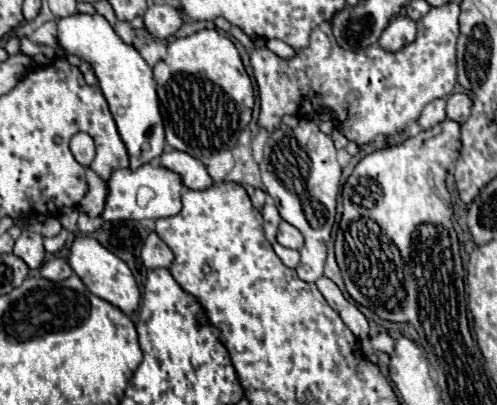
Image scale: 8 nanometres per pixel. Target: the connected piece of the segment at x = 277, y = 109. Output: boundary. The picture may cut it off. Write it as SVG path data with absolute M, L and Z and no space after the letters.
M455 2L431 8L423 18L417 20L417 40L395 54L385 52L379 46L369 46L357 52L345 52L337 48L337 42L329 32L329 22L323 22L311 32L309 48L299 50L293 60L277 58L267 48L255 48L251 54L251 66L261 98L259 126L271 132L281 124L283 114L309 118L319 108L331 108L335 112L335 118L339 120L339 130L359 146L375 140L377 136L391 136L403 130L411 120L419 118L423 106L427 106L435 98L445 98L453 92L453 86L457 82L457 66L455 66L455 44L459 36L457 16L459 16L459 4Z

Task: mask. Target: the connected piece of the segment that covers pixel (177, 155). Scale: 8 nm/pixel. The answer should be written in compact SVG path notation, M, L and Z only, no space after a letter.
M169 152L161 156L161 164L177 174L181 174L183 184L191 190L207 190L213 186L213 180L205 168L205 164L185 152Z

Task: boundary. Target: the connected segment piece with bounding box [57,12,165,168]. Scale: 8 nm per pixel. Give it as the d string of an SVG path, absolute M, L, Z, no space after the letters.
M71 14L57 20L57 42L65 56L75 54L93 66L99 80L101 92L109 104L113 120L117 124L119 136L129 154L129 168L139 168L163 154L165 128L159 114L157 84L153 80L151 66L141 58L141 54L125 44L111 28L111 24L99 14Z

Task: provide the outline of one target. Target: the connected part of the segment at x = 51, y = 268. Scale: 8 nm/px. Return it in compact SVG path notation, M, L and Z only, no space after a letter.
M51 258L41 266L41 276L47 278L47 280L53 280L53 282L65 280L71 274L73 274L73 270L71 270L71 266L67 264L65 258Z

